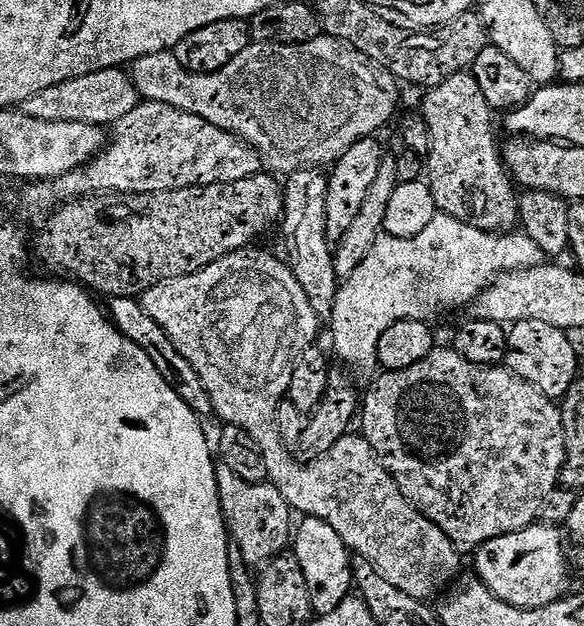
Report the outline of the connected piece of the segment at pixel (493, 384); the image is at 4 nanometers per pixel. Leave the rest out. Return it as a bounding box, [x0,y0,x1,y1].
[361,345,567,549]

